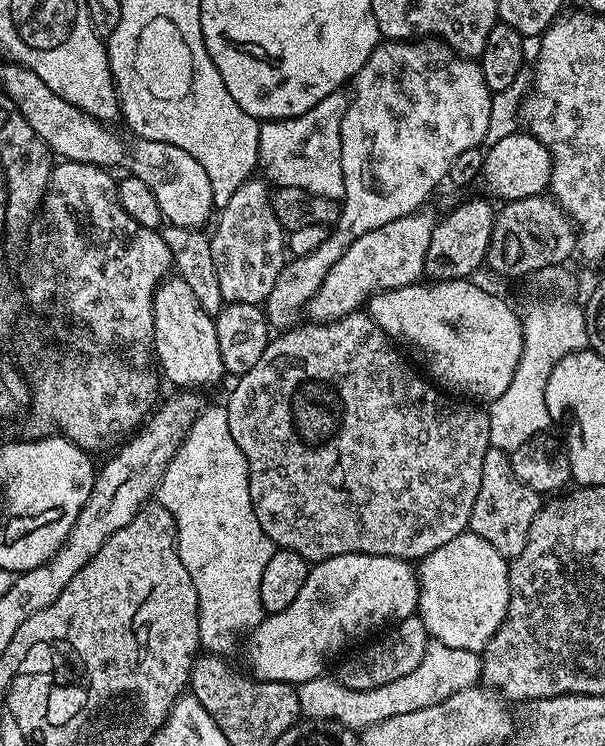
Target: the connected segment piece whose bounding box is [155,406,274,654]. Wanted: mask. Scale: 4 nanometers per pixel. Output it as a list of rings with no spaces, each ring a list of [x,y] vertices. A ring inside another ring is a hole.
[[[201,407],[200,413],[197,414],[196,419],[188,428],[188,433],[184,435],[180,448],[174,454],[172,461],[168,463],[167,470],[162,474],[160,485],[156,488],[155,499],[166,510],[170,510],[170,514],[174,518],[176,523],[176,549],[182,558],[182,566],[186,566],[186,574],[190,574],[190,578],[194,582],[194,590],[198,594],[198,638],[200,639],[200,647],[208,654],[229,654],[228,652],[232,652],[236,648],[236,632],[251,633],[252,629],[257,628],[264,620],[266,613],[262,606],[262,570],[266,570],[266,562],[270,562],[274,545],[271,538],[262,530],[262,526],[258,526],[258,518],[254,514],[254,506],[250,502],[250,482],[248,481],[246,458],[242,454],[238,442],[234,442],[234,434],[230,434],[227,407]]]

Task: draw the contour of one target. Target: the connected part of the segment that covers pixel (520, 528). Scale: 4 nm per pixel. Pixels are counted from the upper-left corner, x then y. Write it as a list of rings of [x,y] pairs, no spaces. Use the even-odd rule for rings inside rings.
[[[489,448],[482,462],[482,486],[478,486],[478,499],[474,501],[474,510],[470,514],[470,531],[478,534],[478,538],[486,538],[486,542],[490,542],[490,546],[510,562],[526,550],[530,526],[541,507],[541,493],[530,490],[530,486],[523,484],[518,474],[514,474],[511,455]]]

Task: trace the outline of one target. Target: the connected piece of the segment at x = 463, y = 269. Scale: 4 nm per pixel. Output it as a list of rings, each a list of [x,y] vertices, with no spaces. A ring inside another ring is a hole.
[[[464,200],[457,208],[450,209],[444,217],[441,215],[437,219],[424,263],[424,276],[429,281],[467,280],[475,277],[479,268],[485,267],[497,209],[491,208],[487,204],[489,201],[484,200]]]

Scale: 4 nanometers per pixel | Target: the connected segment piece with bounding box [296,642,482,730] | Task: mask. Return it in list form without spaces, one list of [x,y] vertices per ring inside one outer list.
[[[435,642],[429,643],[426,654],[422,654],[422,662],[418,662],[415,670],[410,670],[406,678],[398,678],[386,686],[378,686],[374,690],[350,690],[339,682],[333,683],[333,688],[325,682],[309,682],[296,688],[300,711],[309,720],[333,720],[342,726],[353,730],[363,730],[382,722],[386,718],[394,718],[394,714],[410,714],[410,710],[422,710],[422,706],[434,706],[450,694],[458,694],[458,690],[477,687],[481,683],[480,675],[481,653],[470,650],[458,650],[458,646],[446,646]]]

